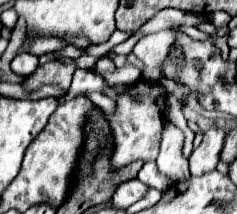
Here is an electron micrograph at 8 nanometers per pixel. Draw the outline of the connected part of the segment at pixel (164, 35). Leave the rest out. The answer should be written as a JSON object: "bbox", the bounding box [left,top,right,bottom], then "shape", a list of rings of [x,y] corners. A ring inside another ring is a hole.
{"bbox":[133,31,173,83],"shape":[[[159,31],[159,33],[153,33],[153,35],[145,35],[133,47],[135,57],[145,63],[145,71],[143,71],[145,81],[155,83],[155,81],[159,81],[163,77],[159,63],[167,55],[167,49],[171,49],[171,43],[173,43],[171,31]]]}

